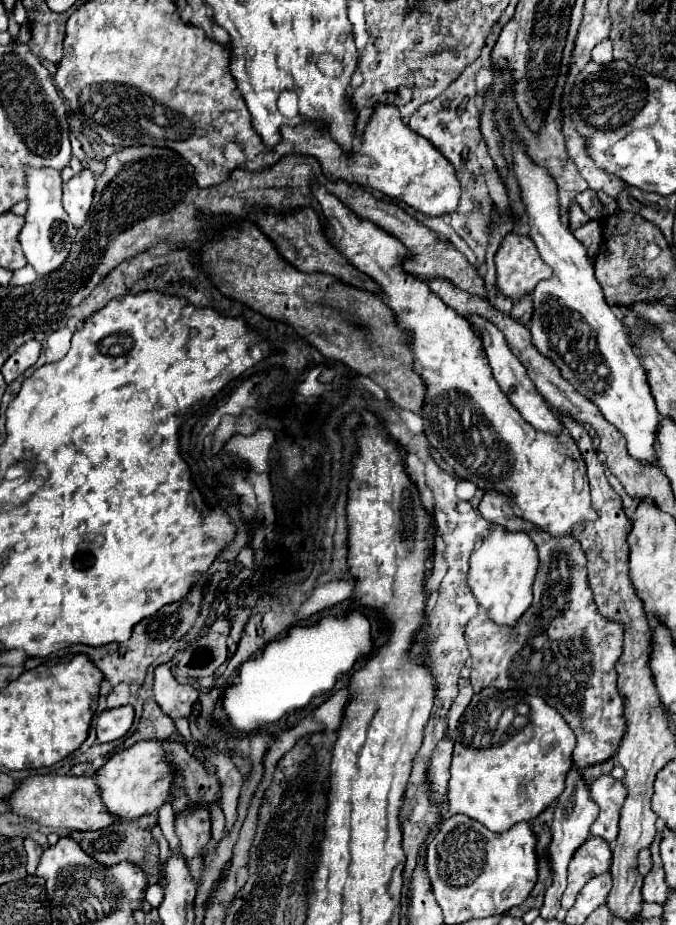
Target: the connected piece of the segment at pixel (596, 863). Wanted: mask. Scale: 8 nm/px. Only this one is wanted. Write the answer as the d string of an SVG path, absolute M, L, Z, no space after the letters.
M590 837L572 857L572 865L568 867L568 887L562 895L562 907L570 909L580 889L592 877L606 873L610 869L610 861L612 861L610 845L600 837Z

